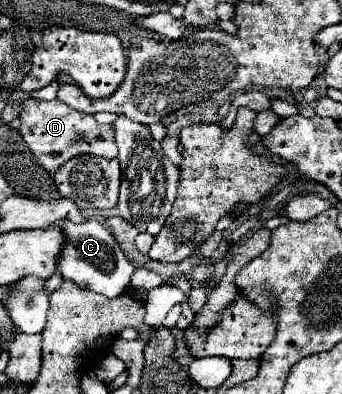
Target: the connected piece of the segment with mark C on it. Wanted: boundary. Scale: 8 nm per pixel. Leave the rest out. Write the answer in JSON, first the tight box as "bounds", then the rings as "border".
{"bounds":[49,218,135,298],"border":[[[63,218],[49,226],[59,228],[65,234],[63,250],[57,256],[57,268],[65,280],[71,280],[77,286],[85,286],[97,294],[107,296],[107,298],[115,298],[129,288],[131,274],[135,272],[135,266],[125,258],[123,250],[119,248],[119,244],[111,236],[111,232],[101,222],[87,220],[83,224],[73,224]]]}

